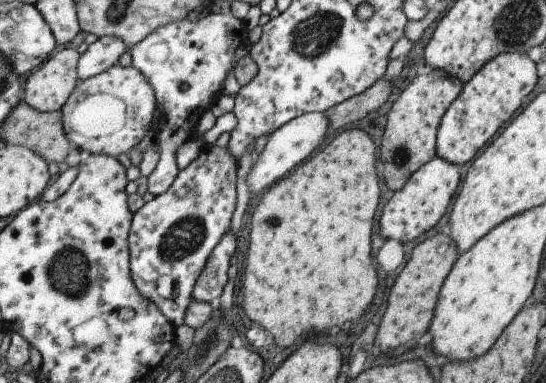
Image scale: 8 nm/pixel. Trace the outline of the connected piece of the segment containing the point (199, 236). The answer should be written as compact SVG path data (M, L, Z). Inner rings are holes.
M205 145L197 158L187 167L180 169L174 182L165 193L154 196L151 201L144 203L136 212L132 213L130 230L127 236L129 254L130 278L142 298L153 303L161 315L173 327L184 323L187 306L192 302L192 287L201 273L205 260L217 241L229 229L229 219L235 205L235 170L236 159L227 153L225 148L215 145ZM171 277L171 293L157 293L157 279Z

